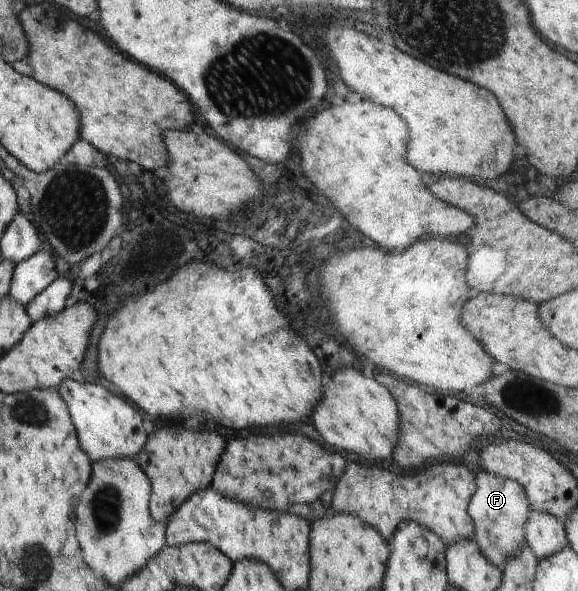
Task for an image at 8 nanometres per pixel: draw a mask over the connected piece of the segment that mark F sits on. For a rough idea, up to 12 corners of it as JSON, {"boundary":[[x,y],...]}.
{"boundary":[[483,471],[467,508],[482,556],[502,571],[532,510],[516,481]]}

